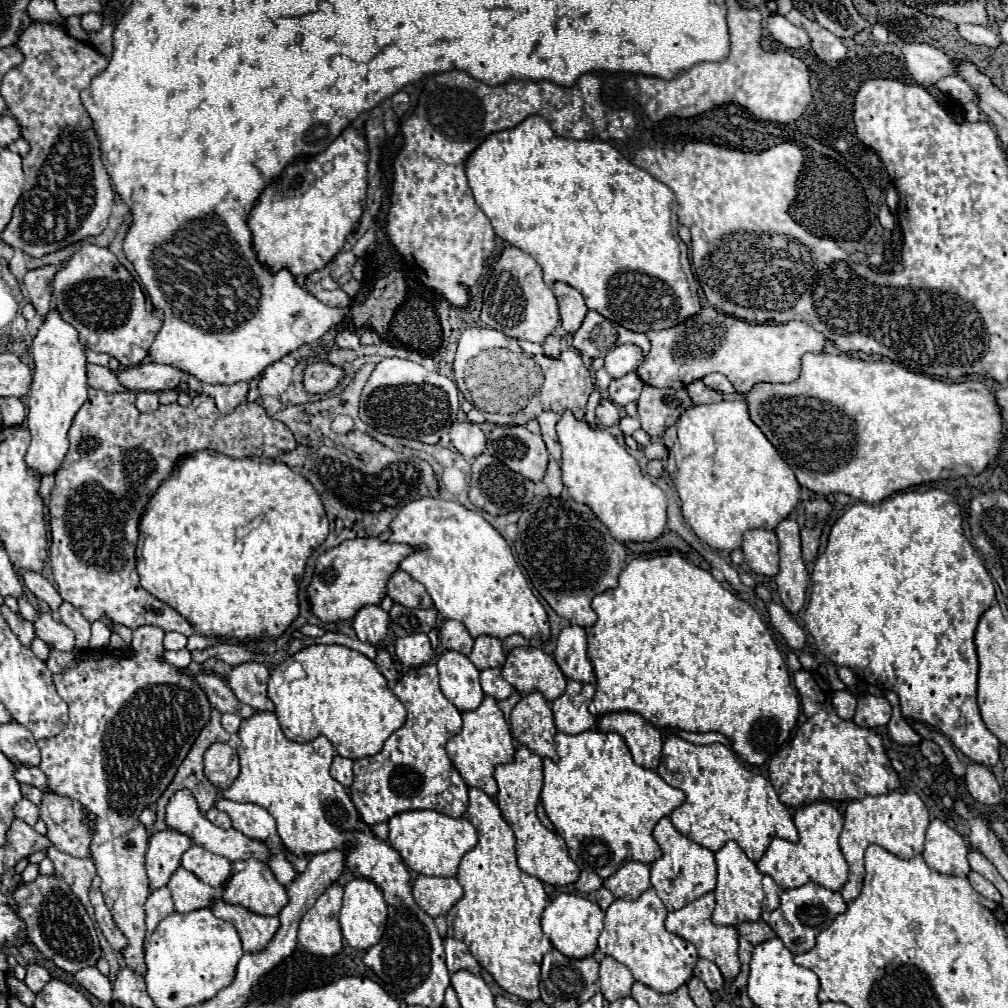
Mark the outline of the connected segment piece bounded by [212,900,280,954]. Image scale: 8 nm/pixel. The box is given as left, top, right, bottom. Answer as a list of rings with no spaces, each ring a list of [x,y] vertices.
[[[216,900],[212,904],[212,912],[216,918],[234,924],[244,944],[244,952],[250,954],[264,950],[280,928],[278,916],[258,916],[250,910],[244,910],[242,906],[230,906],[224,900]]]

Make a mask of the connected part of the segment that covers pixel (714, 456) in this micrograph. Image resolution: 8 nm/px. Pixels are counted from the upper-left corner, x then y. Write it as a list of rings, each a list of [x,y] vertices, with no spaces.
[[[724,400],[718,404],[702,404],[686,410],[678,422],[678,440],[672,450],[678,464],[674,488],[682,500],[682,516],[694,534],[712,550],[738,550],[746,530],[774,530],[798,504],[800,484],[792,468],[780,458],[762,430],[750,420],[744,400]]]

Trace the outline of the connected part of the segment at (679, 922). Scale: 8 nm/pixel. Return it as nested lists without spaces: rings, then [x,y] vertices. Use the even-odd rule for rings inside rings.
[[[708,892],[704,894],[702,898],[686,904],[684,908],[680,910],[674,910],[674,912],[668,912],[668,918],[666,918],[666,930],[692,942],[698,950],[698,954],[706,960],[712,960],[720,972],[724,974],[724,978],[732,980],[738,976],[740,972],[740,962],[738,962],[738,932],[734,926],[714,926],[710,916],[712,916],[712,910],[714,910],[714,892]]]

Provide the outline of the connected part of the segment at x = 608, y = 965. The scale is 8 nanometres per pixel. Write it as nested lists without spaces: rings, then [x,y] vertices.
[[[606,956],[600,962],[600,990],[608,1002],[628,996],[632,984],[634,984],[634,976],[624,964],[616,962],[610,956]]]

